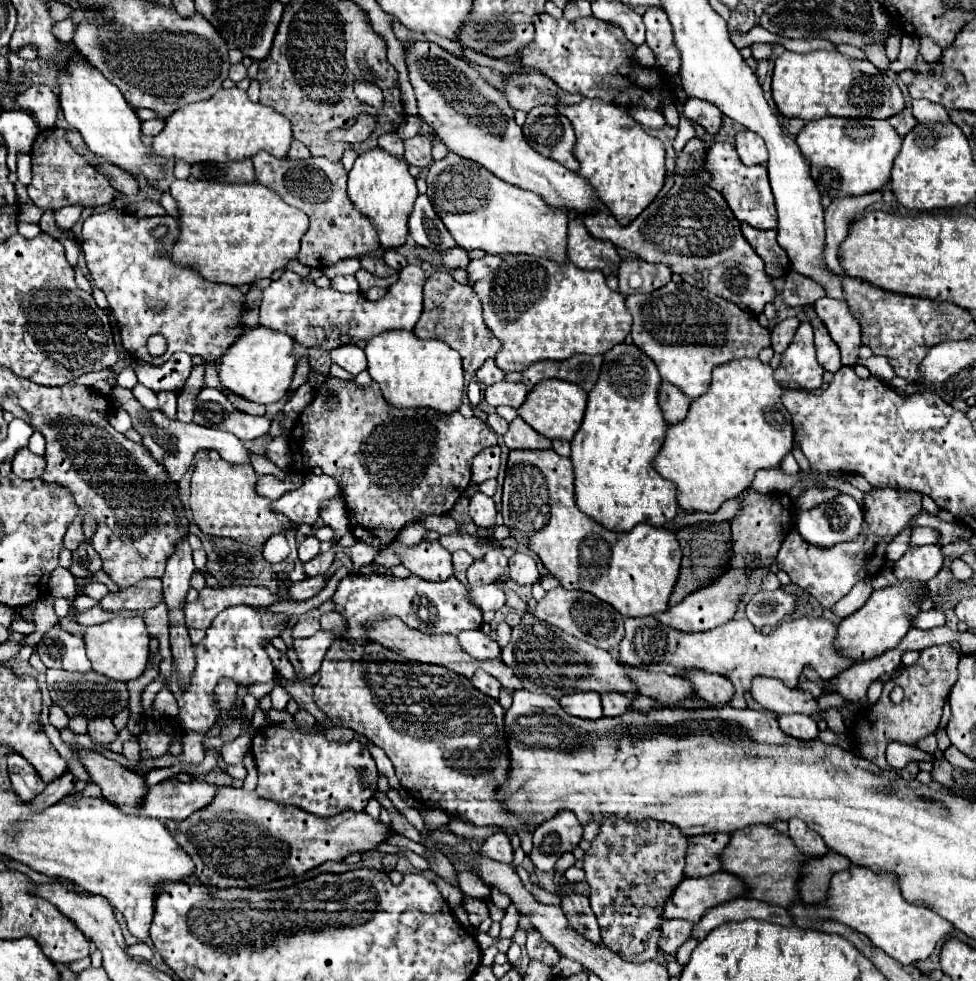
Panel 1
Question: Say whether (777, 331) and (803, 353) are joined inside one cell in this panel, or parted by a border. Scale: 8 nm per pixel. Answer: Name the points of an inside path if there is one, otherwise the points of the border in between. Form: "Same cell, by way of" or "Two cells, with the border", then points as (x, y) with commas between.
Two cells, with the border (781, 353), (784, 352), (786, 348), (788, 348), (790, 342), (792, 342), (792, 340), (794, 339), (797, 329), (800, 327), (801, 320)

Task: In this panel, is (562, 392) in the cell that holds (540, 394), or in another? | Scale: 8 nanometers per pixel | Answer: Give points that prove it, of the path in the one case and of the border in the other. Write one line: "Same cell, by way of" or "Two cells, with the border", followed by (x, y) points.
Same cell, by way of (557, 385)

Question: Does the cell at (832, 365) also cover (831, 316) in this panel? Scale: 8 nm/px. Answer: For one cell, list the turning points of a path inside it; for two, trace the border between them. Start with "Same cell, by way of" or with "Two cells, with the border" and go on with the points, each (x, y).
Two cells, with the border (813, 305), (814, 312), (816, 312), (822, 324), (826, 327), (834, 344), (838, 346), (843, 365)

